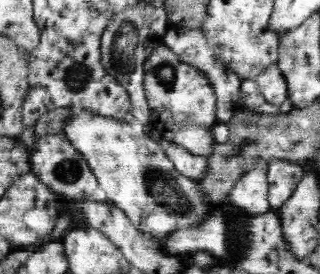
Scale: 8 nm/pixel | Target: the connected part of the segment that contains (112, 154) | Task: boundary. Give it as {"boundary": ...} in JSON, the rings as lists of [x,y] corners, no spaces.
{"boundary":[[[78,110],[67,121],[63,130],[89,161],[93,174],[106,193],[106,198],[127,213],[135,228],[145,233],[151,233],[158,239],[164,238],[175,229],[198,229],[198,226],[201,226],[212,215],[213,210],[217,209],[217,205],[211,202],[203,190],[201,182],[183,176],[177,170],[175,163],[171,162],[171,159],[165,154],[160,143],[143,134],[143,131],[133,123]]]}

